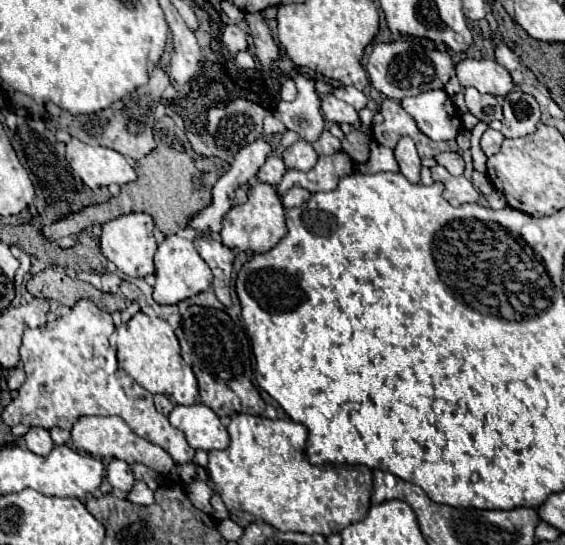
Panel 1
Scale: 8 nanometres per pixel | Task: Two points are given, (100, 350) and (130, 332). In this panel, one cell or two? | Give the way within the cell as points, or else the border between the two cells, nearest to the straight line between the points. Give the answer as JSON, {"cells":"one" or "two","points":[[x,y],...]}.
{"cells":"two","points":[[117,327],[110,336],[110,344],[113,348],[117,349],[117,359],[120,366],[128,373],[128,376],[134,378],[144,388]]}

